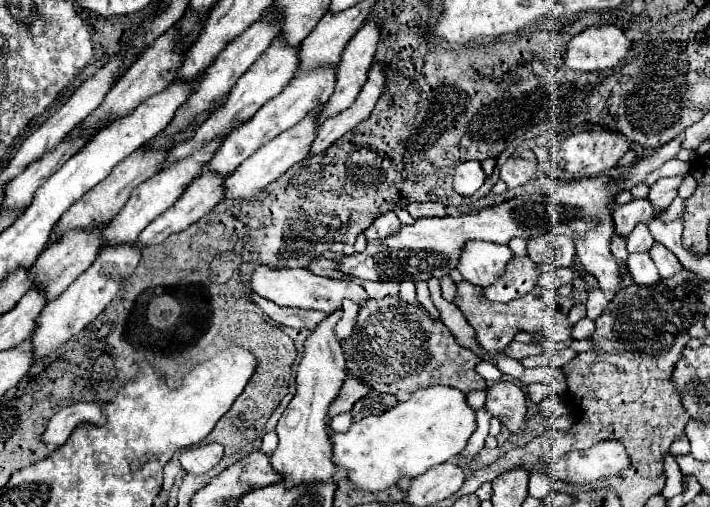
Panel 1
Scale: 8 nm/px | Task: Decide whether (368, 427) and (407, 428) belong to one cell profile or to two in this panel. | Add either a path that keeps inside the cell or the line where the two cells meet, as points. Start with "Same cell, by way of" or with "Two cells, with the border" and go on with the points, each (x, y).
Same cell, by way of (388, 426)

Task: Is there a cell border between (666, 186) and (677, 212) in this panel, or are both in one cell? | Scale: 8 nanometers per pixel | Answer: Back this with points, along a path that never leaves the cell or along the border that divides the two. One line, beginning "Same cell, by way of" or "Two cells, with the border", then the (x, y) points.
Two cells, with the border (657, 214), (661, 213), (663, 210), (665, 210), (665, 208), (668, 208), (671, 205), (671, 202), (673, 202), (673, 200), (678, 196)

